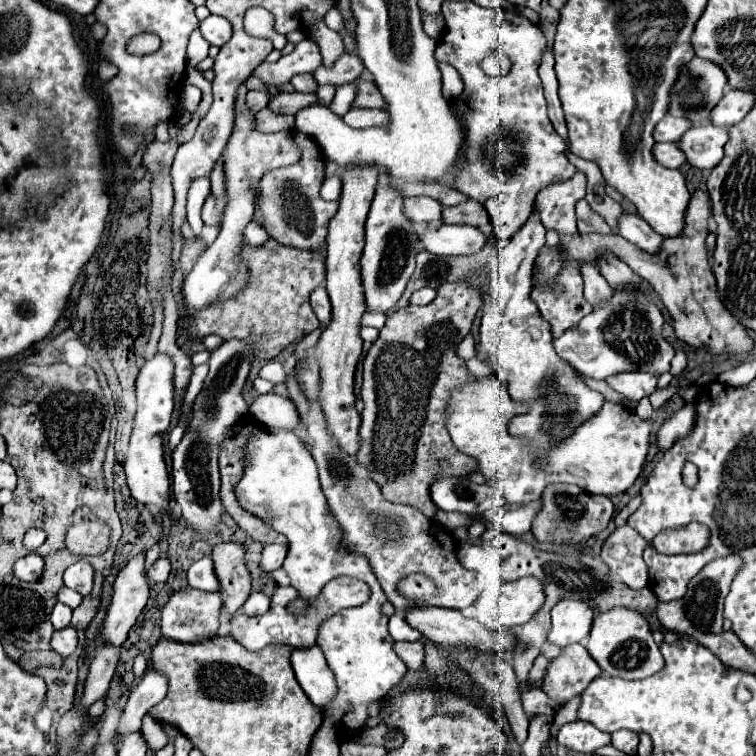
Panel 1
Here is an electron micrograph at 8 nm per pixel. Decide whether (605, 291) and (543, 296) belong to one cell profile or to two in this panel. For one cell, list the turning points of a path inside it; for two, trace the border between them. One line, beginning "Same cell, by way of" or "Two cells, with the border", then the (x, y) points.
Two cells, with the border (579, 265), (579, 268), (582, 273), (582, 280), (584, 281), (585, 299), (592, 306), (594, 306)

